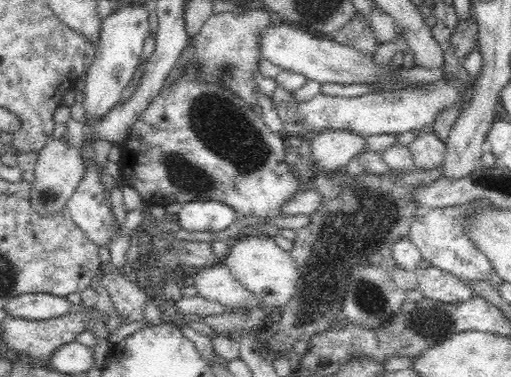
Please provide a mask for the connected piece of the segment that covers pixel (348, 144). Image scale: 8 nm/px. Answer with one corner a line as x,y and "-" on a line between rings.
324,131
312,136
312,167
321,174
331,174
347,166
365,147
365,138
352,131

